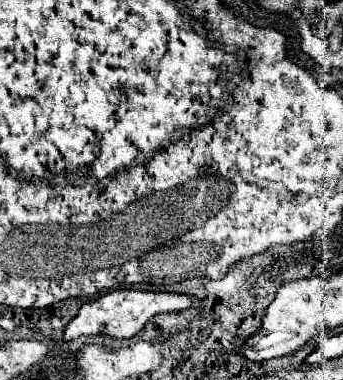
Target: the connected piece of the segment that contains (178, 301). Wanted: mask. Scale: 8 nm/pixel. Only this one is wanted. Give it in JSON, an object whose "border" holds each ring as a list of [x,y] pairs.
{"border":[[[115,289],[107,295],[85,303],[79,309],[79,315],[65,327],[63,341],[69,343],[81,335],[109,335],[115,339],[131,339],[137,335],[143,325],[157,313],[171,313],[187,309],[195,303],[193,297],[187,295],[173,295],[173,293],[153,293],[153,291],[133,291],[133,289]]]}

